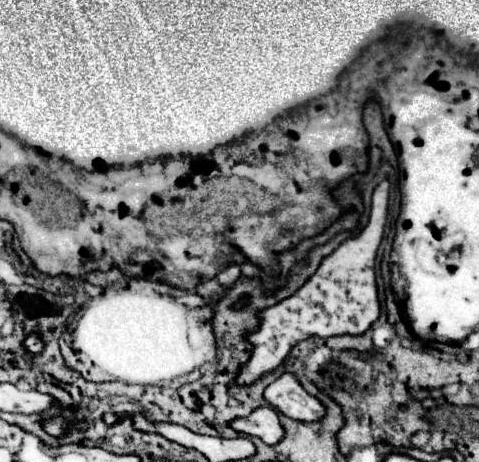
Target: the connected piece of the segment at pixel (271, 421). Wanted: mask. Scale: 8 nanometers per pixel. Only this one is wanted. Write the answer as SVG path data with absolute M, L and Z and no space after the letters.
M261 406L253 410L247 418L233 420L231 426L247 436L261 438L265 444L271 444L271 446L281 442L285 436L285 428L279 422L279 414L269 406Z

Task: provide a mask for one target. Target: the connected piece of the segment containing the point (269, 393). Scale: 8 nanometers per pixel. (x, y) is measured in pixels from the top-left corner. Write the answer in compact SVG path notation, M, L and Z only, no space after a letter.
M285 372L281 378L267 386L265 400L285 416L301 422L317 422L327 414L325 404L311 396L299 378L291 372Z

